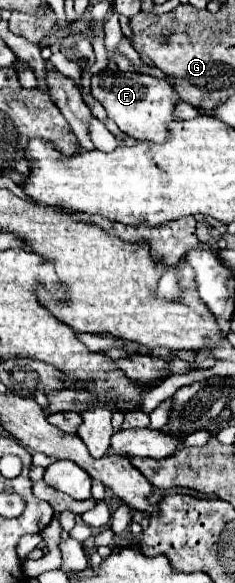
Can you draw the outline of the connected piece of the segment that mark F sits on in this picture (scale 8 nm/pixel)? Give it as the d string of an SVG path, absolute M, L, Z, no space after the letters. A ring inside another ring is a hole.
M108 64L102 72L92 76L92 94L106 108L108 118L114 120L116 126L130 138L140 142L164 142L168 134L164 126L174 120L174 90L168 82L148 74L120 72L112 68L112 64Z

